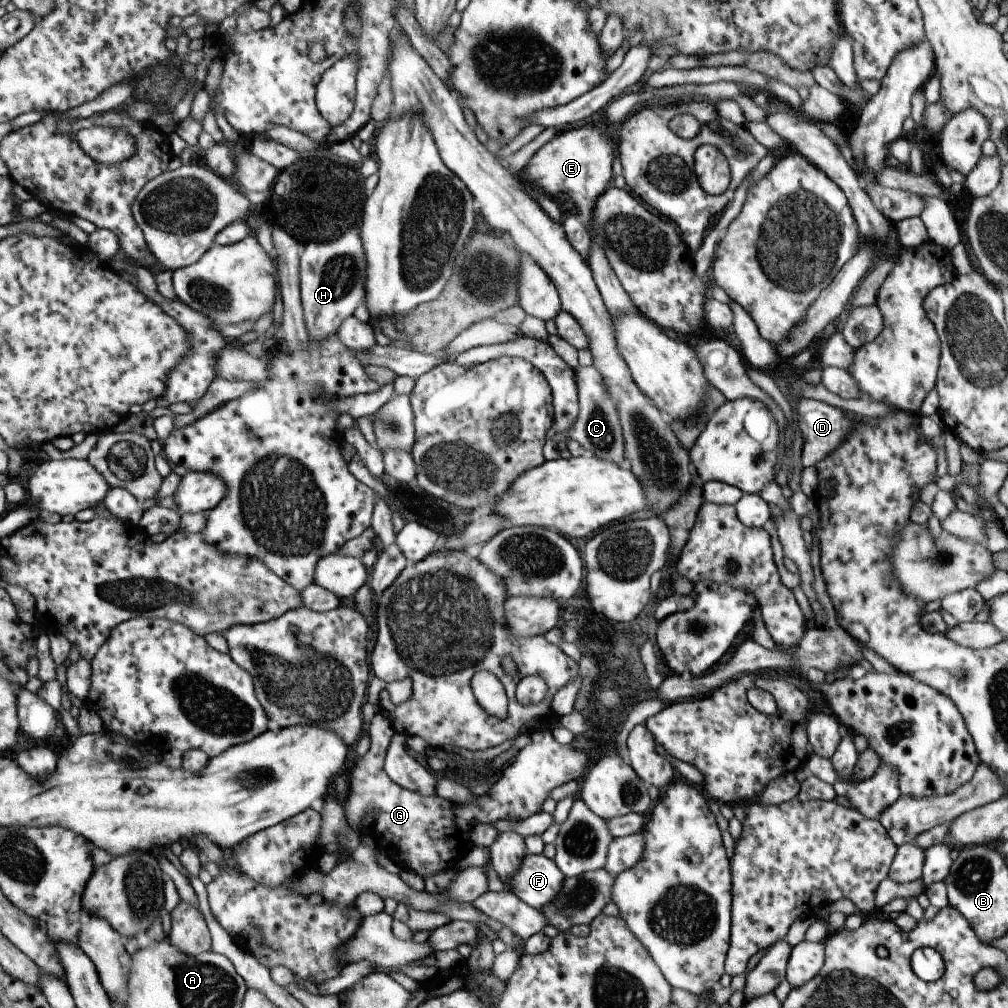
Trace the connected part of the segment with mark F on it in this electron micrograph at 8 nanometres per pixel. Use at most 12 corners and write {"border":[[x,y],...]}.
{"border":[[526,853],[508,881],[520,901],[540,910],[564,878],[553,860]]}

